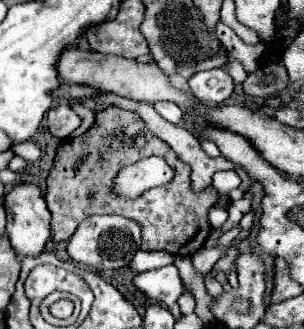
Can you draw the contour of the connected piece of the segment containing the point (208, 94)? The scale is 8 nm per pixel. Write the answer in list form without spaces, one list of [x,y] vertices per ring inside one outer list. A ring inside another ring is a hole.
[[[214,68],[206,72],[198,72],[188,80],[188,86],[196,98],[202,98],[206,104],[222,104],[234,88],[234,80],[226,72],[226,68]]]

